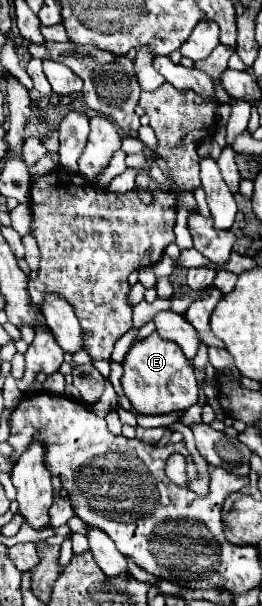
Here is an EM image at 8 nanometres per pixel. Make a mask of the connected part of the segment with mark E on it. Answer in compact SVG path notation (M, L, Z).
M151 333L129 349L123 361L121 385L133 409L141 415L161 415L189 409L199 399L199 385L191 361L181 353L181 347L175 341L161 339L157 333Z

